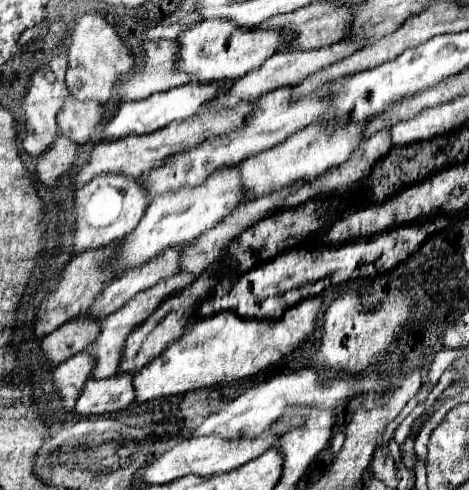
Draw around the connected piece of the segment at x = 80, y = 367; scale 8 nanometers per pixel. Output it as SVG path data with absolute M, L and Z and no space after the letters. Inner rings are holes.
M90 351L76 353L74 357L58 365L56 389L60 395L62 407L66 407L68 411L74 409L76 399L80 397L86 381L90 381L92 371L94 371L94 355L90 355Z

